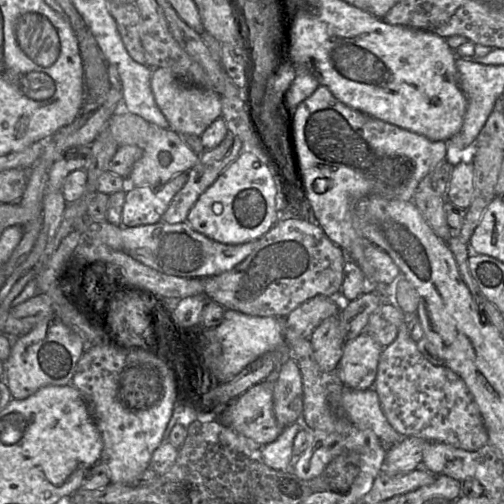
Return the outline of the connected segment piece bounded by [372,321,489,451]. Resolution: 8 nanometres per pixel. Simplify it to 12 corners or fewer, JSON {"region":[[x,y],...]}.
{"region":[[406,321],[372,388],[402,437],[489,442],[465,382],[424,358]]}

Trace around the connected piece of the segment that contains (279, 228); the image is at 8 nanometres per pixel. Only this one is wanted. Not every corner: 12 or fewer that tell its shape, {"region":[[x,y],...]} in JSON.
{"region":[[314,220],[277,221],[200,279],[225,310],[285,318],[339,296],[347,258]]}

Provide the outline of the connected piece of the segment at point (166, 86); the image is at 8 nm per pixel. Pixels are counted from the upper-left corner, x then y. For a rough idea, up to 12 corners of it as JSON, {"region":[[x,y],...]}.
{"region":[[154,68],[155,102],[178,134],[200,136],[221,96]]}

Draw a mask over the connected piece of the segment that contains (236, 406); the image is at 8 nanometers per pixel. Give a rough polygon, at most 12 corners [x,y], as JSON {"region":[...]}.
{"region":[[264,380],[221,407],[216,419],[264,446],[283,431]]}

